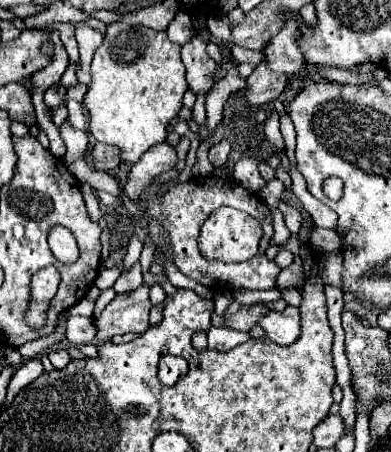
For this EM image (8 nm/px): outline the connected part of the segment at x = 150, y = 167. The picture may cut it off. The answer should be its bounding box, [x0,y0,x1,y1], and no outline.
[122,143,178,201]

